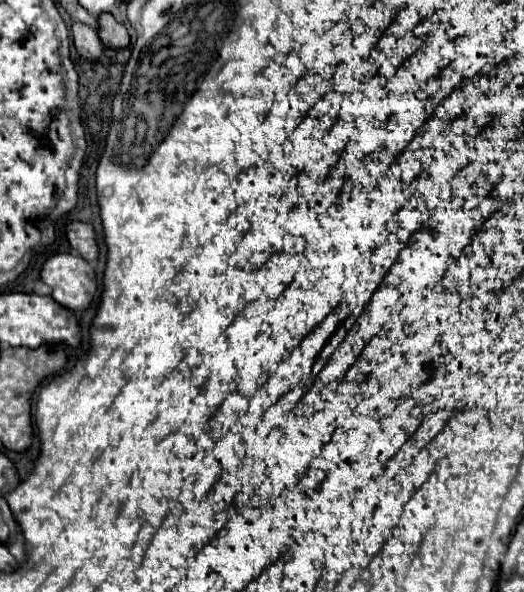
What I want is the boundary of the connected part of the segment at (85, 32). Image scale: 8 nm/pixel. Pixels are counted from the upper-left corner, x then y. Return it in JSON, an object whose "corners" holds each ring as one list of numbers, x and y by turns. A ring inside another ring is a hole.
{"corners":[[74,21,72,23,72,37,74,37,74,47,76,47,80,57,94,61,94,59,98,59,102,55,104,45,100,43,98,33,92,27]]}

